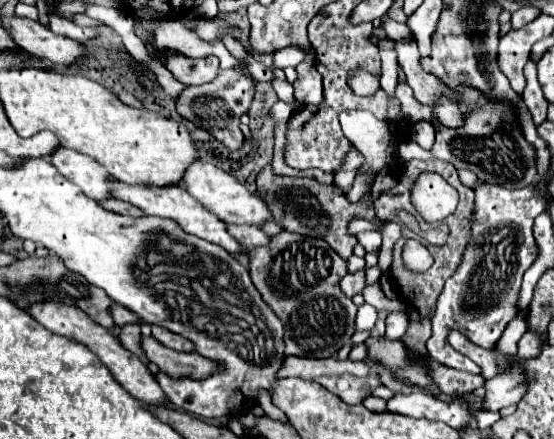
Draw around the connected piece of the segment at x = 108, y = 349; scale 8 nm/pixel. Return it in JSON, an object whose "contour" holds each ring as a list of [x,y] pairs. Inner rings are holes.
{"contour":[[[47,301],[47,303],[35,303],[31,305],[31,315],[35,321],[39,321],[43,327],[51,329],[53,333],[57,335],[63,335],[67,339],[73,339],[85,347],[89,347],[99,359],[101,363],[111,371],[111,375],[121,383],[121,387],[125,391],[129,391],[135,399],[139,399],[141,403],[145,405],[167,405],[167,397],[163,393],[163,389],[159,387],[159,383],[155,381],[155,377],[149,373],[147,365],[135,357],[135,353],[127,351],[117,337],[113,337],[105,327],[97,325],[91,317],[87,317],[81,309],[77,309],[75,305],[61,305],[61,303],[55,303],[55,301]]]}

